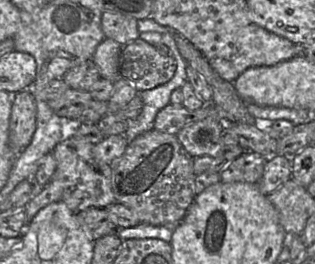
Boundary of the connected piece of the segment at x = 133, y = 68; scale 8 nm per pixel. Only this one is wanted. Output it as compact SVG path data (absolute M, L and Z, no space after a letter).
M139 37L122 46L120 77L127 79L139 92L167 83L175 72L173 56L161 54L155 46Z

